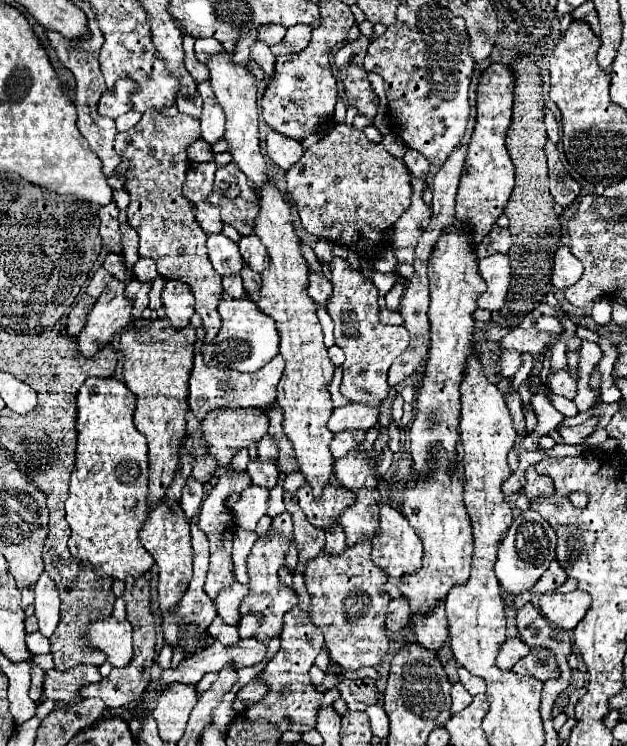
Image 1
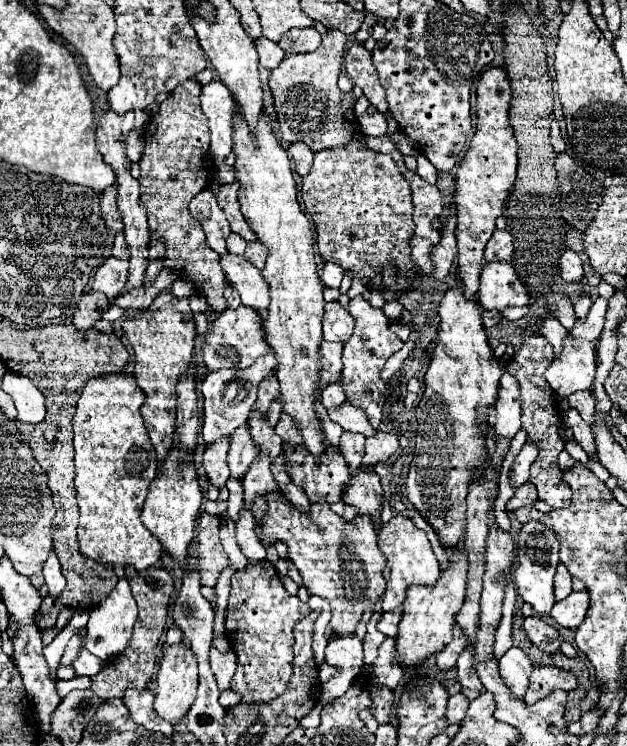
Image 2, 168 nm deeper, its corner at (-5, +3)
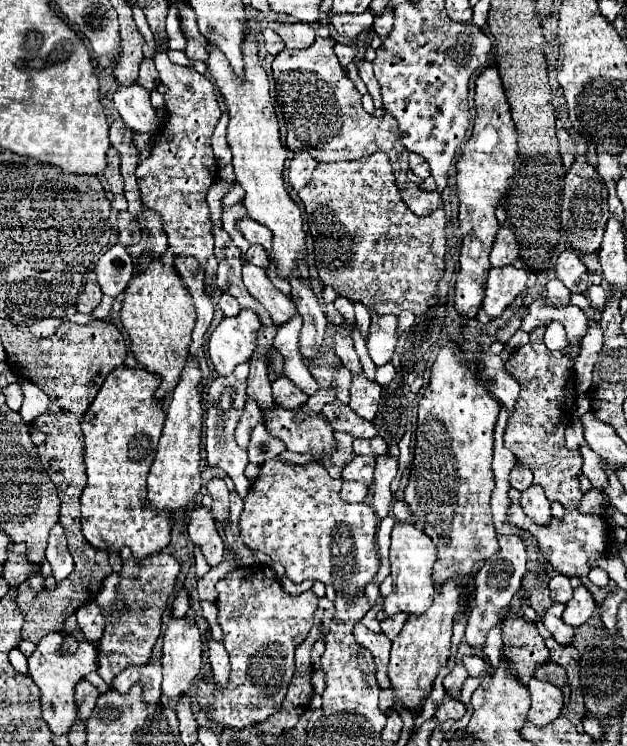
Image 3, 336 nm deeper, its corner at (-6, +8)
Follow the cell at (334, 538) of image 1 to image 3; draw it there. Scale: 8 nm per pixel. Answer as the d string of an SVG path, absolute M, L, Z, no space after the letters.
M343 482L341 488L341 500L345 502L363 502L367 496L367 488L363 488L363 484L355 484L355 482Z

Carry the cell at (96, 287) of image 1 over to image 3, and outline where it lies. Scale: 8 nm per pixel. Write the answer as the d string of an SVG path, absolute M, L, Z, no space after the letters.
M123 244L111 246L99 258L99 262L95 266L95 276L97 276L97 282L103 290L103 294L107 294L107 296L117 296L127 288L127 284L133 276L133 260L127 254Z

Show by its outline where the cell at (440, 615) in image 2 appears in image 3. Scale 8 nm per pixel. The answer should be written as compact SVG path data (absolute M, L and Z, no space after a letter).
M447 580L437 596L433 598L433 604L427 612L421 616L409 616L403 630L399 636L393 640L391 648L391 660L387 674L391 678L395 696L403 702L405 708L417 710L423 706L423 698L429 696L433 680L439 672L441 666L445 666L449 658L449 648L451 648L451 630L453 630L453 618L459 610L459 588L453 580Z

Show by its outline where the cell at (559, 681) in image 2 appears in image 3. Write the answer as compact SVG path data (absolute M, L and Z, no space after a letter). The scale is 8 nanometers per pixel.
M531 678L527 688L531 692L531 708L529 708L527 718L539 726L555 720L563 708L561 690L555 684L543 682L539 678Z

